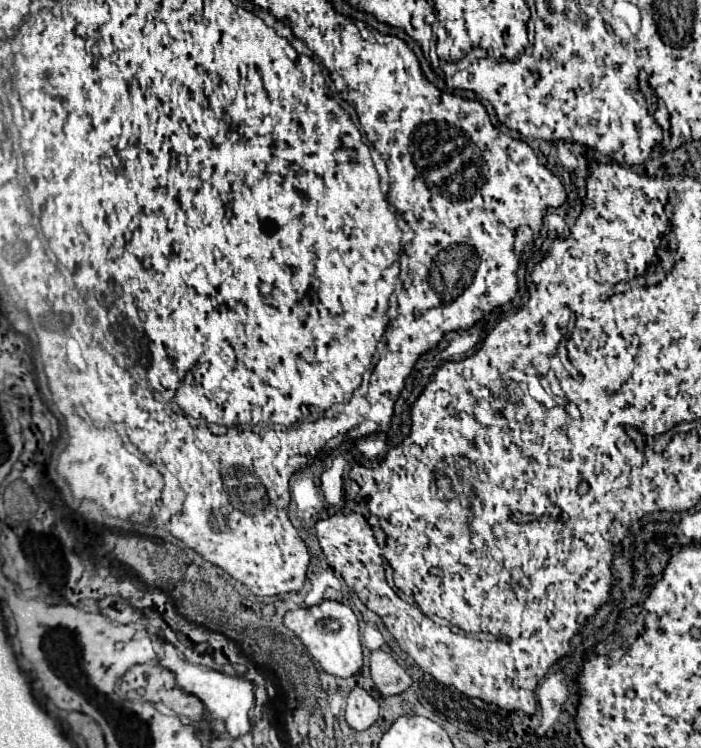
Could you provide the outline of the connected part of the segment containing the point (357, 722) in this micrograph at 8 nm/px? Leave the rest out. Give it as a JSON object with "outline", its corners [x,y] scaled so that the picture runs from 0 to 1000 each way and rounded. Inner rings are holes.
{"outline":[[[506,918],[495,932],[492,961],[495,969],[506,977],[521,977],[541,959],[541,940],[515,918]]]}

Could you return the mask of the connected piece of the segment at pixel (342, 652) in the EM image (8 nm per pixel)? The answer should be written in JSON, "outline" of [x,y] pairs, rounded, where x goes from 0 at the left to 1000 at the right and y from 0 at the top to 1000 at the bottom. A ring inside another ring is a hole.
{"outline":[[[461,803],[447,811],[427,811],[409,817],[404,825],[409,841],[438,865],[441,876],[478,905],[504,905],[518,889],[518,868],[512,857],[512,833],[504,817],[481,803]]]}

